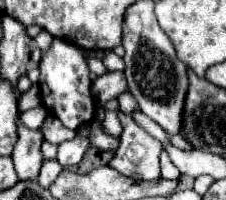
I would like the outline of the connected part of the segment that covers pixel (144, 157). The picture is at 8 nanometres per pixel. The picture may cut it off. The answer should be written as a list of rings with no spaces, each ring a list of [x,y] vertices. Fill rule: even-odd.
[[[117,111],[117,115],[123,125],[123,133],[119,137],[119,147],[115,149],[115,155],[109,161],[109,167],[139,181],[159,179],[159,155],[163,151],[163,145],[147,131],[143,131],[131,119],[131,115],[123,111]]]

